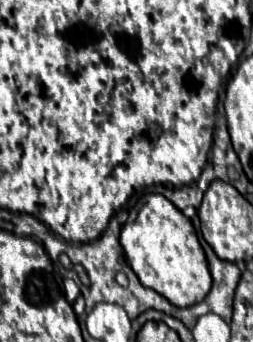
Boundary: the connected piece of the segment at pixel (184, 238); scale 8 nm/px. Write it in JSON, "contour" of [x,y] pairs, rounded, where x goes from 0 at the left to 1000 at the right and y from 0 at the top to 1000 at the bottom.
{"contour":[[[577,567],[545,585],[478,670],[474,713],[545,819],[577,842],[640,860],[672,889],[743,901],[798,883],[830,854],[838,807],[775,673],[759,649],[640,567]]]}

